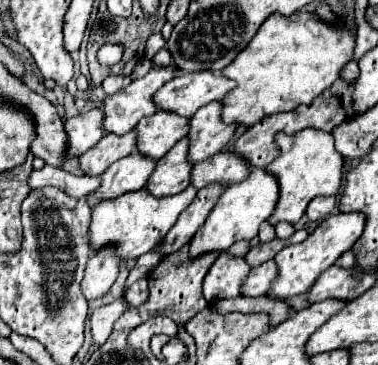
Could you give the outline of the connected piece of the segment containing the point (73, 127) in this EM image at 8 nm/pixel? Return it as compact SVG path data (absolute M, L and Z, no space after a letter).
M103 107L91 109L87 113L79 113L77 117L71 117L71 119L65 119L65 131L69 137L67 151L71 157L85 153L89 147L93 147L95 143L99 143L99 139L105 137L103 119L105 119Z

